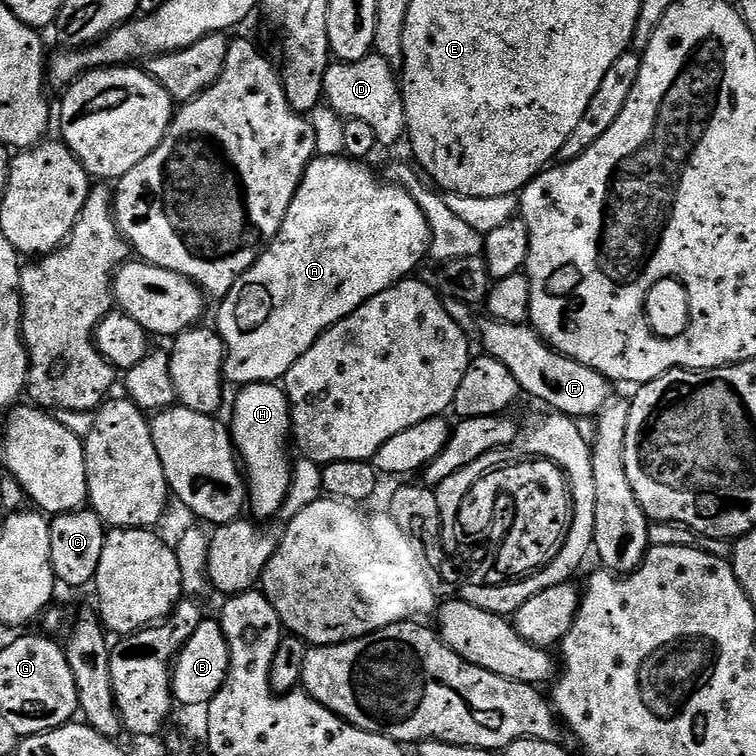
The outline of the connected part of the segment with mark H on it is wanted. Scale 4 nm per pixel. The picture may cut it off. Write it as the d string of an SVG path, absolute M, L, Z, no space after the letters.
M273 381L245 384L237 392L229 431L233 447L244 465L249 513L252 512L255 519L263 520L283 511L292 485L294 466L286 454L286 442L289 443L291 435L291 408L283 387Z

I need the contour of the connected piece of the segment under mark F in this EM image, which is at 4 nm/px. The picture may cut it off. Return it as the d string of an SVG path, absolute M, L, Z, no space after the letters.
M485 319L478 328L478 340L484 343L483 351L498 358L518 382L525 397L533 396L549 404L553 413L561 416L595 417L610 399L610 382L598 370L586 366L569 356L563 356L536 335L536 329L528 324L504 324L501 320Z

